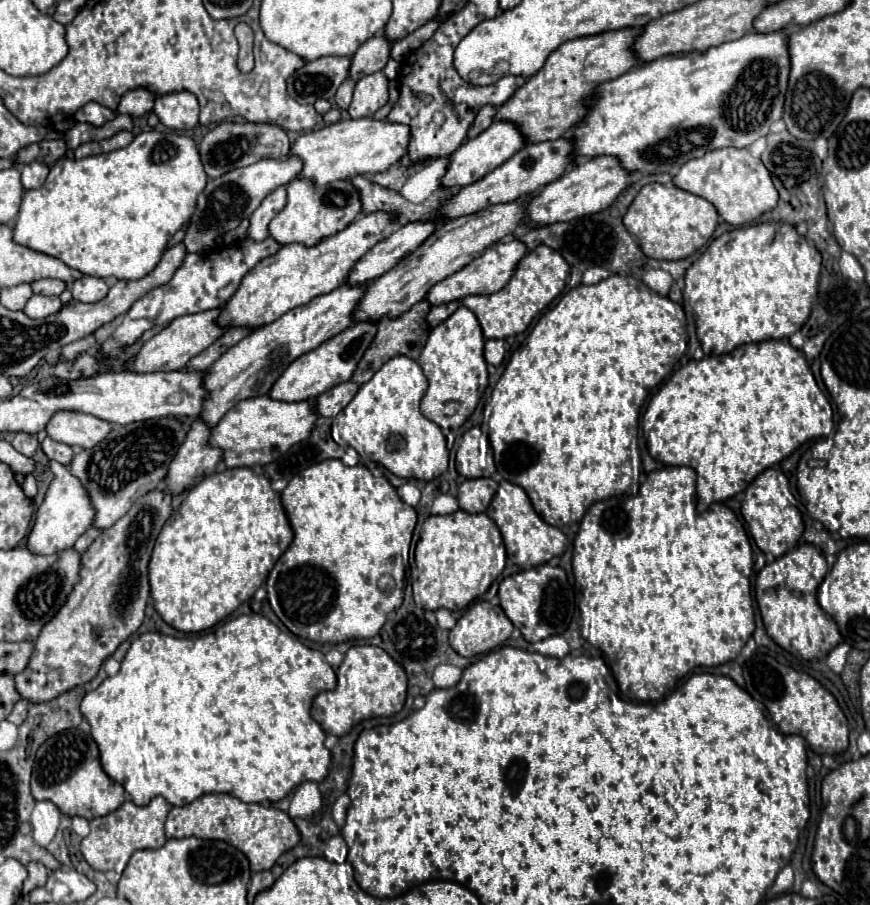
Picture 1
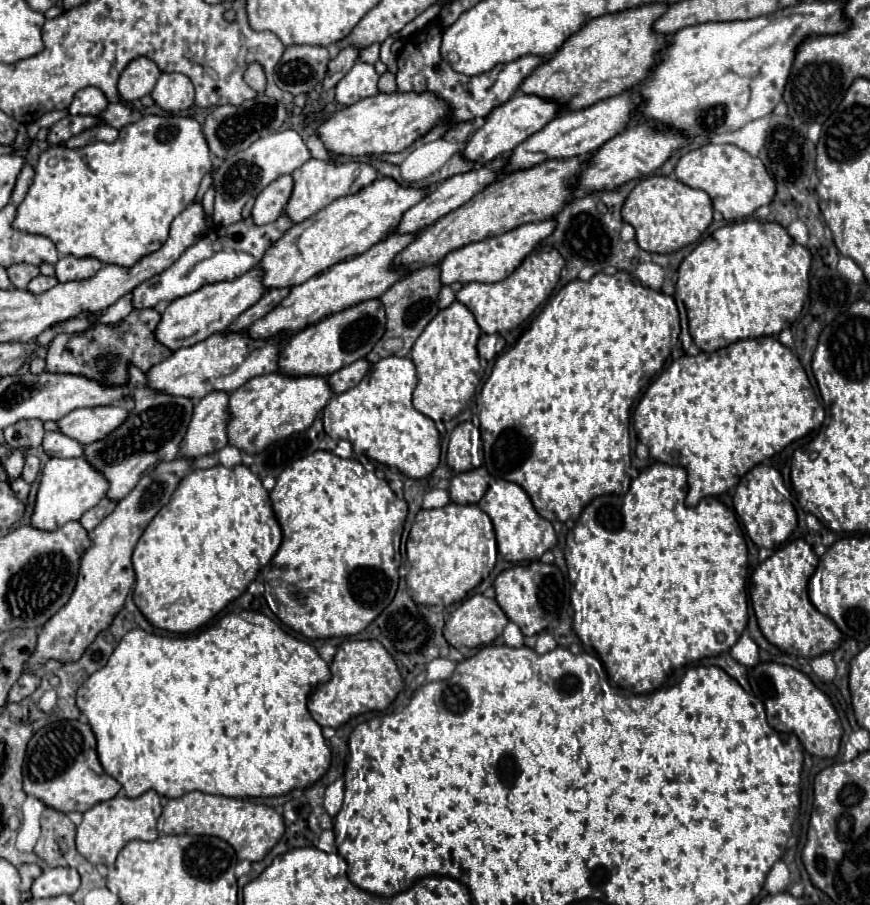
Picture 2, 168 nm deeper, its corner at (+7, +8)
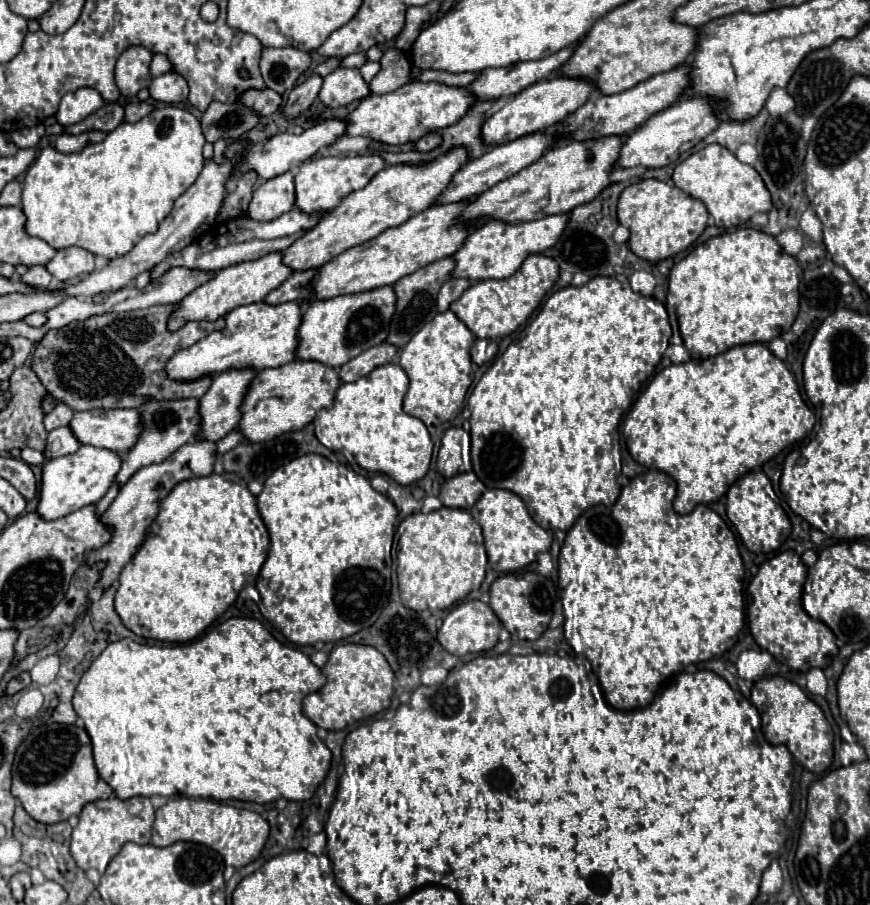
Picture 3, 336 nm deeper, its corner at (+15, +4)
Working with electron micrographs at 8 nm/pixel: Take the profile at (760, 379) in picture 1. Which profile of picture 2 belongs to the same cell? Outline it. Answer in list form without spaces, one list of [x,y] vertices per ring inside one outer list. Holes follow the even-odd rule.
[[[761,336],[739,340],[711,354],[701,352],[675,360],[639,400],[633,412],[633,426],[639,440],[649,448],[651,458],[687,470],[689,483],[685,504],[697,506],[703,496],[727,492],[753,466],[781,452],[793,440],[819,430],[823,418],[825,410],[819,406],[799,358],[777,338]]]

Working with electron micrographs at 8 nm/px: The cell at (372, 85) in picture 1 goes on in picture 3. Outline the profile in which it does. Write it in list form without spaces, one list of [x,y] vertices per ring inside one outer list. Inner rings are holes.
[[[341,66],[329,76],[325,76],[319,100],[329,108],[343,108],[369,94],[369,84],[363,80],[361,72],[357,68]]]

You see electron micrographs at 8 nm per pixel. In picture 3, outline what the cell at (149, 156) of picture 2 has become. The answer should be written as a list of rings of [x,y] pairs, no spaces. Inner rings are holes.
[[[163,106],[135,124],[119,124],[103,142],[89,144],[81,152],[61,154],[55,148],[45,148],[27,168],[23,182],[25,232],[45,240],[55,250],[79,246],[103,258],[123,256],[145,234],[157,232],[159,222],[169,216],[175,200],[197,180],[203,170],[203,146],[205,138],[199,120],[177,106]]]

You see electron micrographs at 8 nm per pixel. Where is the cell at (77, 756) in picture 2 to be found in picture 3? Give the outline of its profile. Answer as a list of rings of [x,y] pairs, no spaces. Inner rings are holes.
[[[47,724],[31,730],[17,748],[11,794],[37,822],[57,824],[69,816],[77,816],[87,802],[109,798],[113,790],[95,770],[87,732],[77,726]]]

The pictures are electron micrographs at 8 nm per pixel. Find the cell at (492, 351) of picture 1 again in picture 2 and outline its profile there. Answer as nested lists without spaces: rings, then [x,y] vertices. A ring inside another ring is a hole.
[[[481,334],[477,350],[479,350],[479,357],[485,360],[492,360],[499,354],[498,344],[502,337],[498,334]]]

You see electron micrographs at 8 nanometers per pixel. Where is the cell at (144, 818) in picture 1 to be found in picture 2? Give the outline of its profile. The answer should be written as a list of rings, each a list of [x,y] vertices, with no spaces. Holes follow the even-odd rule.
[[[149,790],[149,792],[141,794],[139,798],[115,796],[111,800],[99,802],[83,814],[83,822],[77,826],[77,850],[91,864],[111,866],[127,842],[155,840],[159,836],[159,832],[157,832],[159,816],[161,816],[161,798],[155,790]]]

